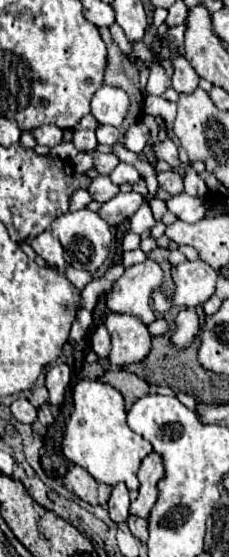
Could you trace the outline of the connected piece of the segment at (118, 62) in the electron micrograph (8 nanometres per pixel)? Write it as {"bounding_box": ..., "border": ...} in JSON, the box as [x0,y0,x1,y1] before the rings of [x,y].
{"bounding_box":[99,28,143,132],"border":[[[101,28],[99,34],[107,46],[107,68],[105,68],[103,82],[125,90],[131,100],[129,112],[121,126],[121,130],[125,132],[125,128],[135,124],[137,116],[143,112],[143,94],[139,90],[139,68],[135,64],[131,64],[131,60],[119,50],[119,46],[113,42],[113,38],[109,34],[109,28]]]}

